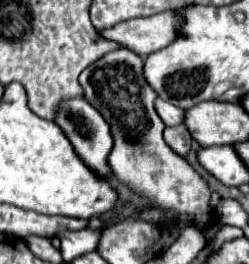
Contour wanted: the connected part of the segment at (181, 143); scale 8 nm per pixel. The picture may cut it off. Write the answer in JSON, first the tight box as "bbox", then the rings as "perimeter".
{"bbox":[165,124,191,156],"perimeter":[[[185,124],[175,128],[165,128],[165,142],[181,156],[187,156],[191,150],[191,134]]]}

